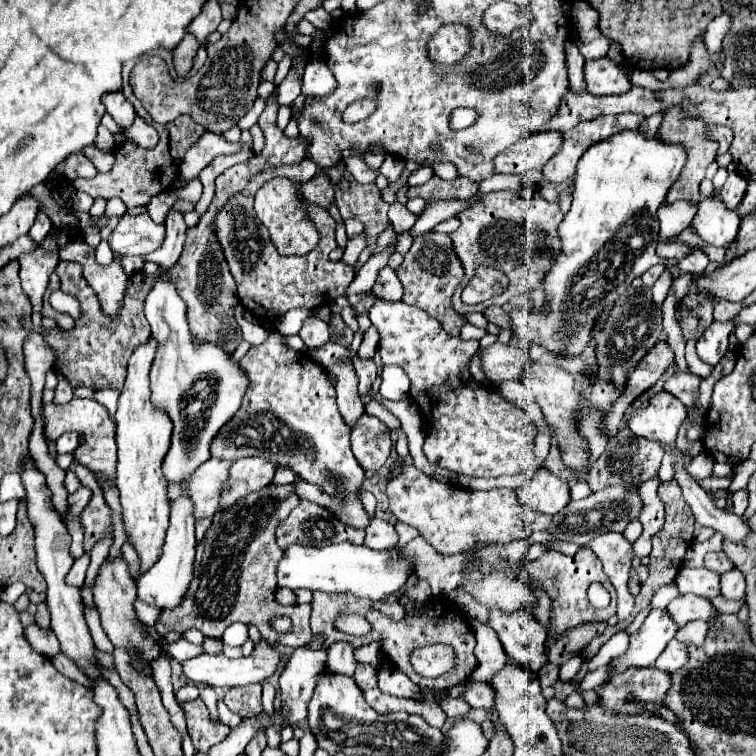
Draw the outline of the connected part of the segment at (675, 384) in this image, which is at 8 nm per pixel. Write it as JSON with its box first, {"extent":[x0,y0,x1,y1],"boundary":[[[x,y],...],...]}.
{"extent":[663,372,701,406],"boundary":[[[675,372],[673,376],[669,376],[663,384],[663,390],[673,394],[675,398],[679,398],[685,406],[695,406],[695,396],[699,392],[699,384],[701,378],[697,378],[691,372]]]}

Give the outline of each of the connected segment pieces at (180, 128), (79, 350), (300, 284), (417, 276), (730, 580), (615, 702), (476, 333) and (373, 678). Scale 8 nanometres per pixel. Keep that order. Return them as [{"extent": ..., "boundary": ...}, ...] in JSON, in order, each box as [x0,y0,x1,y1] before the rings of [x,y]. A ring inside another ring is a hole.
[{"extent":[73,122,209,210],"boundary":[[[153,122],[153,128],[159,132],[159,142],[155,148],[145,150],[145,148],[139,148],[135,142],[123,142],[119,148],[115,148],[115,152],[113,152],[115,164],[107,174],[97,174],[95,178],[89,178],[89,180],[77,178],[73,182],[73,188],[83,190],[93,198],[117,196],[127,204],[129,210],[137,208],[137,206],[147,206],[153,196],[167,192],[179,174],[179,164],[183,162],[183,156],[189,150],[189,146],[195,144],[209,130],[195,122],[191,122],[191,124],[189,122],[187,124],[175,124],[175,122],[173,124],[155,124]]]},{"extent":[45,262,155,390],"boundary":[[[59,262],[55,272],[61,278],[61,290],[65,294],[77,296],[81,302],[81,318],[77,320],[71,332],[49,330],[45,336],[45,342],[57,352],[55,370],[59,370],[71,382],[73,388],[85,386],[91,390],[103,390],[103,388],[121,390],[125,382],[129,354],[133,354],[133,350],[141,342],[149,340],[149,322],[145,320],[145,314],[143,314],[143,302],[151,290],[151,282],[155,274],[145,274],[145,272],[133,274],[133,294],[125,296],[123,314],[117,320],[111,320],[111,318],[105,318],[105,314],[101,314],[97,296],[93,294],[93,290],[89,290],[89,284],[85,282],[85,278],[81,278],[81,266],[73,262]]]},{"extent":[215,160,355,318],"boundary":[[[301,160],[293,166],[273,166],[273,170],[265,170],[261,174],[257,174],[257,178],[253,178],[249,182],[245,192],[237,194],[237,198],[231,198],[225,204],[225,208],[221,210],[221,214],[217,214],[217,222],[215,222],[217,238],[221,242],[225,260],[229,262],[231,274],[237,282],[239,300],[245,306],[245,310],[249,310],[253,316],[281,318],[287,310],[293,310],[293,308],[315,310],[321,304],[327,304],[327,302],[335,300],[337,296],[341,296],[355,278],[355,272],[351,266],[329,260],[329,252],[337,246],[337,242],[335,242],[335,220],[327,209],[306,204],[306,212],[310,220],[315,225],[321,225],[321,239],[309,254],[303,254],[303,256],[277,254],[275,246],[269,242],[269,234],[265,232],[259,218],[255,216],[253,198],[255,198],[255,192],[265,182],[269,182],[273,178],[289,178],[297,184],[299,182],[303,184],[303,182],[311,180],[315,174],[317,174],[317,166],[313,166],[313,162],[305,162],[305,160]]]},{"extent":[395,232,465,336],"boundary":[[[427,232],[415,238],[413,246],[405,254],[403,264],[395,270],[395,274],[403,284],[403,302],[413,304],[425,310],[435,320],[439,320],[439,324],[445,328],[449,336],[459,336],[459,328],[465,324],[465,320],[453,310],[451,296],[463,278],[463,270],[459,258],[453,254],[453,246],[447,234]]]},{"extent":[721,570,745,600],"boundary":[[[739,570],[721,574],[721,596],[729,600],[741,600],[745,596],[745,576]]]},{"extent":[597,668,669,714],"boundary":[[[637,668],[615,674],[597,692],[601,696],[599,704],[609,706],[621,714],[641,714],[645,708],[639,702],[655,700],[661,702],[669,690],[669,674],[657,668]]]},{"extent":[461,324,487,340],"boundary":[[[465,324],[465,326],[461,328],[461,338],[465,338],[465,340],[479,340],[479,338],[485,336],[485,332],[487,332],[487,330],[483,330],[483,328],[475,328],[475,326],[471,326],[471,324]]]},{"extent":[353,664,377,690],"boundary":[[[357,664],[357,670],[353,674],[353,680],[361,690],[365,688],[375,688],[377,686],[377,670],[369,664]]]}]

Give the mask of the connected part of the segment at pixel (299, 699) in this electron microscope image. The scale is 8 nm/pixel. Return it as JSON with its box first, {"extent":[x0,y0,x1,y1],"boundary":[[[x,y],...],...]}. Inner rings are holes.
{"extent":[279,646,327,726],"boundary":[[[299,646],[293,650],[291,658],[285,662],[279,676],[279,690],[283,696],[283,706],[289,706],[289,726],[297,726],[307,718],[307,704],[313,696],[317,674],[327,662],[325,650],[315,650],[309,646]]]}

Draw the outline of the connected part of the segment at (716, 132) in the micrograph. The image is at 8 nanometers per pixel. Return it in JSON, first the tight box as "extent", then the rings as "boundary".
{"extent":[709,126,733,154],"boundary":[[[709,126],[709,132],[711,132],[711,138],[719,144],[719,154],[725,154],[731,146],[731,140],[733,140],[733,134],[729,128],[725,126]]]}

